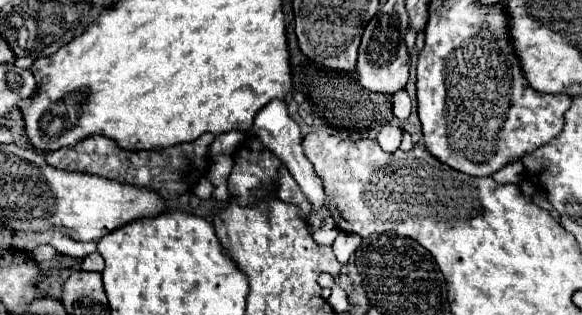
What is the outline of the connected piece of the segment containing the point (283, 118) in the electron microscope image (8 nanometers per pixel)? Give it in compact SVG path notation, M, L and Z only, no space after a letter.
M273 100L273 102L269 102L265 108L261 108L261 110L255 114L253 132L261 138L261 142L263 142L275 156L279 156L279 158L287 164L287 168L289 168L291 176L297 180L299 188L301 188L301 190L309 196L309 200L313 202L315 208L313 208L313 212L309 214L307 224L309 224L309 230L315 232L315 230L321 226L321 218L323 218L323 216L329 216L329 212L325 212L325 206L323 206L321 180L315 176L315 170L313 170L313 166L311 166L311 162L309 162L309 160L305 158L305 154L303 154L303 148L301 148L301 130L299 130L299 126L287 116L287 104L285 104L283 100Z

